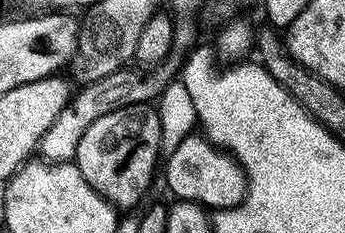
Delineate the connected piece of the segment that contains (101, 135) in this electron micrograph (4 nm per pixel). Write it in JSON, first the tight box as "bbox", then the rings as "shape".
{"bbox":[77,106,162,207],"shape":[[[142,106],[130,108],[128,115],[122,110],[105,113],[105,117],[97,117],[89,129],[85,129],[85,137],[81,137],[77,152],[77,166],[85,177],[85,181],[98,195],[102,195],[112,207],[135,207],[147,195],[151,182],[155,179],[155,166],[159,163],[159,153],[162,148],[161,125],[154,110],[149,111]]]}

